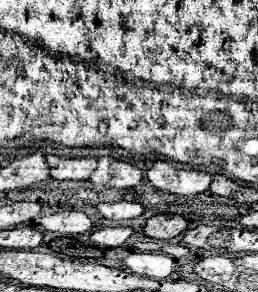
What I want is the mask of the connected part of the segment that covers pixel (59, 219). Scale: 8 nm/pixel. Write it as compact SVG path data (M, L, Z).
M62 210L56 212L52 216L44 216L40 218L38 226L42 230L52 230L52 232L60 232L64 236L76 236L82 234L86 230L92 228L92 220L84 214L84 212L74 212L74 210Z

